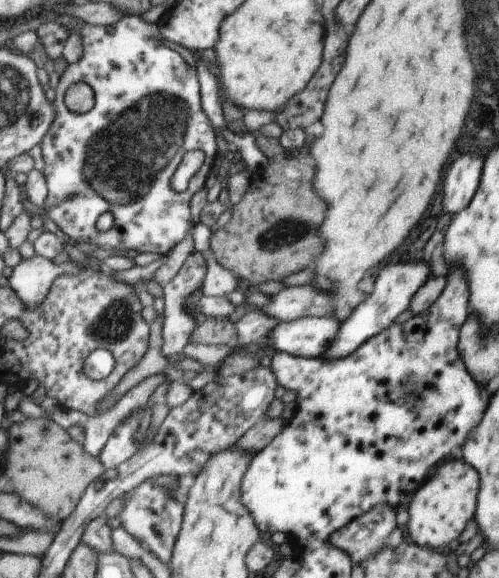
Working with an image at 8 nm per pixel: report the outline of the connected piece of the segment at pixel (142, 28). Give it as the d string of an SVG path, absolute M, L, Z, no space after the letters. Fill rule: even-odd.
M124 16L120 21L109 26L97 26L83 22L73 28L81 35L83 52L76 63L68 64L64 72L59 75L59 83L55 88L56 96L53 101L55 120L41 141L42 157L45 163L44 175L48 190L43 205L46 220L53 230L56 230L60 235L67 235L74 242L90 242L114 250L134 249L138 252L168 255L171 249L176 249L176 245L184 245L184 241L188 241L188 237L192 237L192 229L196 229L197 221L192 221L189 201L196 191L206 188L204 185L208 185L208 177L216 175L216 158L220 157L220 143L216 141L216 131L212 127L210 117L202 109L202 91L200 91L197 69L188 65L188 57L184 57L184 53L180 53L180 49L176 49L176 45L172 45L172 41L168 41L168 38L161 34L160 22L158 21L148 22L142 16ZM76 82L87 83L92 88L95 97L95 104L92 109L83 114L72 113L64 101L67 87ZM196 149L204 151L204 162L190 178L187 189L183 192L176 192L170 186L170 179L180 165L184 153L196 151ZM106 211L113 214L113 224L108 231L100 233L100 231L96 231L95 222L97 217Z

